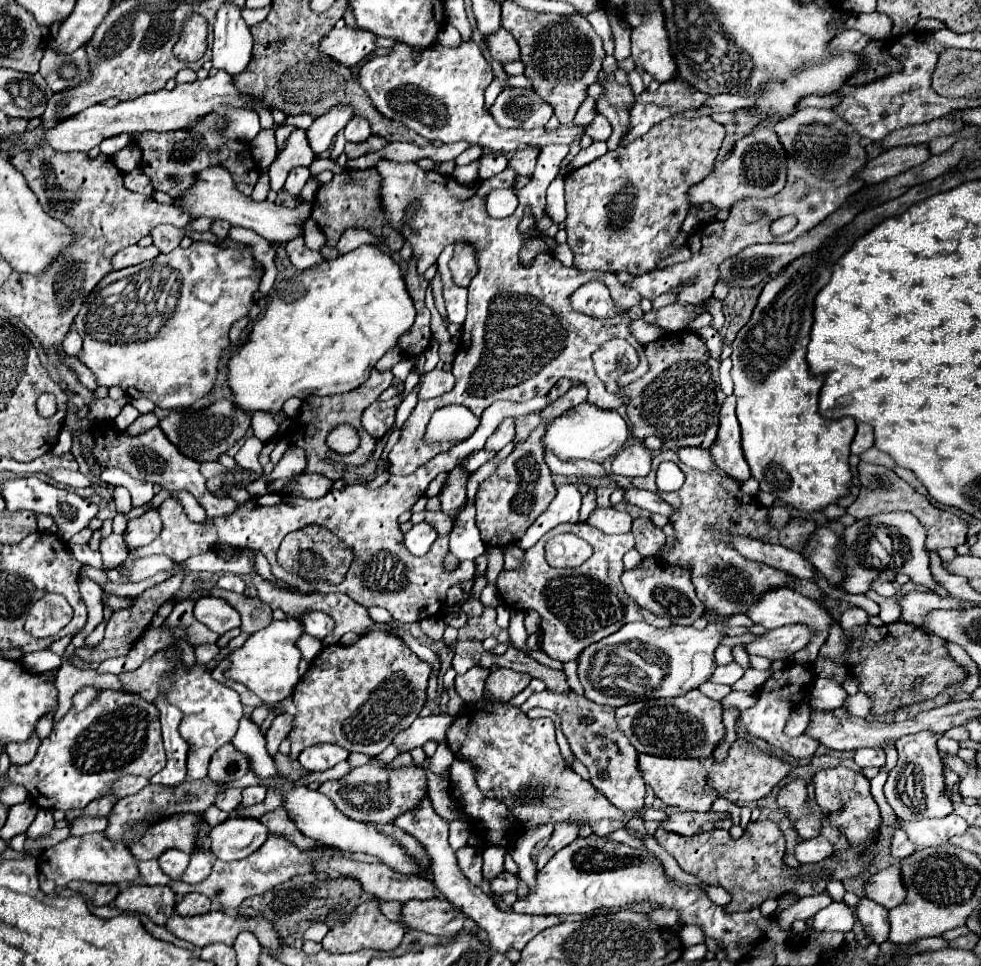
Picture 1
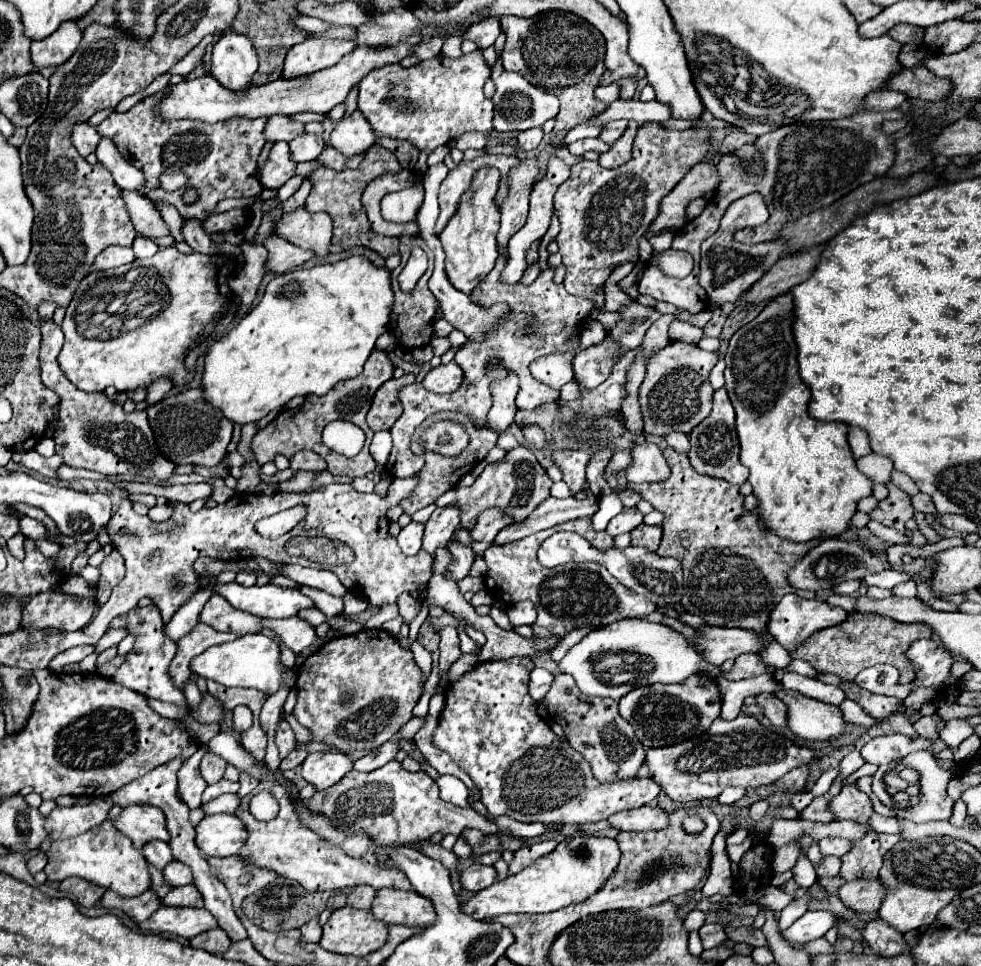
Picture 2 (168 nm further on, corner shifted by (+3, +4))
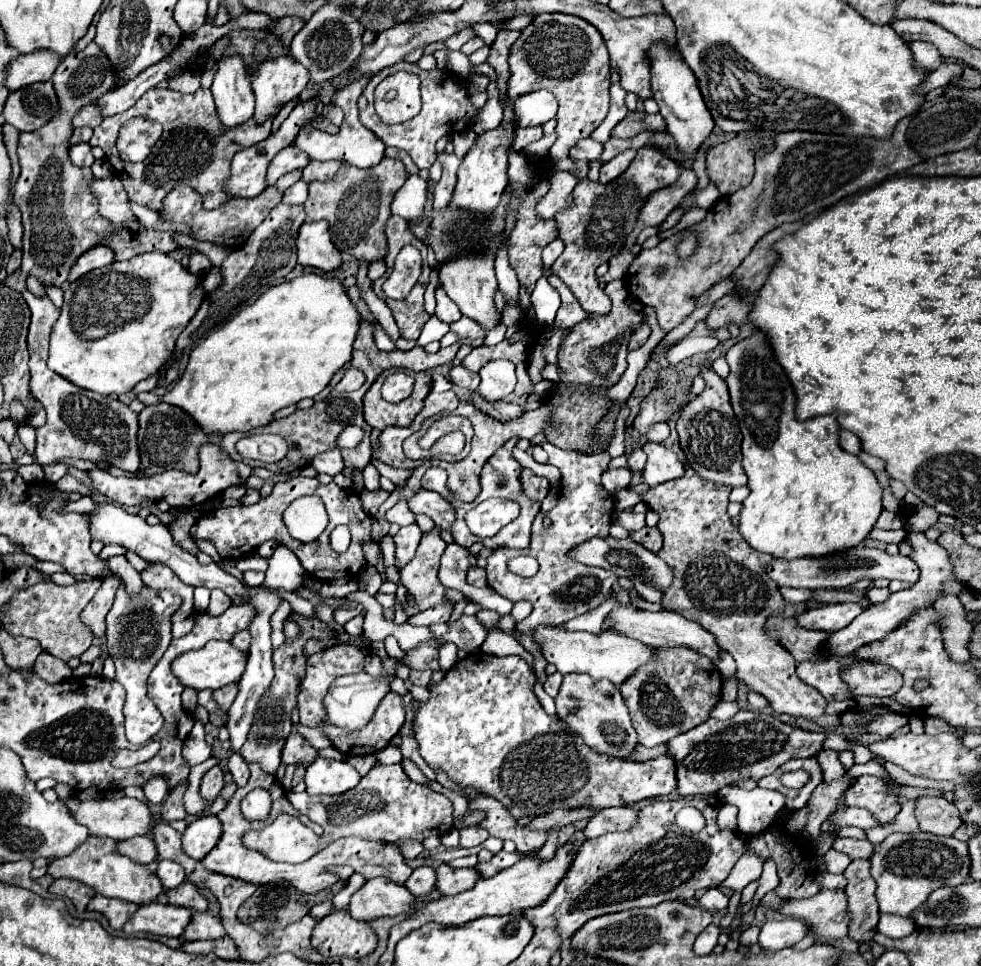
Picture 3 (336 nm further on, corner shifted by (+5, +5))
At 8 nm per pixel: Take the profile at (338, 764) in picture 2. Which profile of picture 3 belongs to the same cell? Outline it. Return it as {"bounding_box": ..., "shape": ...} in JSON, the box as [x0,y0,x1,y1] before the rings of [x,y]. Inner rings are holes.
{"bounding_box":[306,758,360,794],"shape":[[[316,758],[306,766],[306,794],[342,794],[360,782],[360,774],[346,760]]]}

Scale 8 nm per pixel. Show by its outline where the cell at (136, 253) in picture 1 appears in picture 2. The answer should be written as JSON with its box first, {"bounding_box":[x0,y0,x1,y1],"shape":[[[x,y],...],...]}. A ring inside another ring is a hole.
{"bounding_box":[92,245,134,271],"shape":[[[112,245],[108,249],[104,249],[92,263],[92,271],[106,271],[106,269],[112,269],[112,267],[120,267],[120,265],[126,265],[130,263],[134,257],[134,251],[130,247],[118,247],[118,245]]]}

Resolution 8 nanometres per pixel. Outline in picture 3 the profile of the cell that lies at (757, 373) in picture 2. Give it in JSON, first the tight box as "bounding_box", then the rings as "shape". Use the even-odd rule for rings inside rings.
{"bounding_box":[724,330,882,558],"shape":[[[754,330],[748,338],[736,342],[726,352],[730,374],[724,378],[730,390],[734,414],[738,418],[742,440],[742,466],[748,474],[750,494],[742,502],[740,534],[758,552],[768,552],[776,558],[802,558],[824,556],[838,550],[858,546],[872,530],[878,514],[882,512],[882,488],[876,474],[866,468],[858,456],[840,448],[840,428],[834,416],[818,416],[798,422],[794,416],[796,394],[786,378],[784,368],[774,356],[772,344],[762,330]]]}

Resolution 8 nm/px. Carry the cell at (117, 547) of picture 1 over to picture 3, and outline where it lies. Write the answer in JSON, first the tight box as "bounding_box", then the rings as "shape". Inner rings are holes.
{"bounding_box":[82,574,122,636],"shape":[[[118,574],[102,578],[100,590],[94,594],[94,598],[88,602],[88,606],[82,610],[82,622],[92,630],[94,636],[104,636],[104,632],[106,632],[106,614],[112,608],[120,582],[122,582],[122,578]]]}

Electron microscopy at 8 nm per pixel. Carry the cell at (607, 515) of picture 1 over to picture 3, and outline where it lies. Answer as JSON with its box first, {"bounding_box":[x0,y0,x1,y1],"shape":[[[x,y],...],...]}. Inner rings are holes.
{"bounding_box":[612,510,646,530],"shape":[[[624,510],[624,512],[616,512],[614,518],[612,518],[614,524],[626,528],[626,530],[638,530],[638,528],[644,528],[646,522],[644,522],[644,514],[636,514],[632,510]]]}

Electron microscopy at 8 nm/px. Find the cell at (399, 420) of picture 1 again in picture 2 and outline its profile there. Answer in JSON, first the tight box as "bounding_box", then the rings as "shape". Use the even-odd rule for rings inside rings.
{"bounding_box":[370,431,392,467],"shape":[[[378,431],[370,443],[370,455],[374,457],[376,465],[378,467],[384,467],[386,465],[386,459],[390,455],[390,449],[392,449],[392,437],[388,431]]]}

